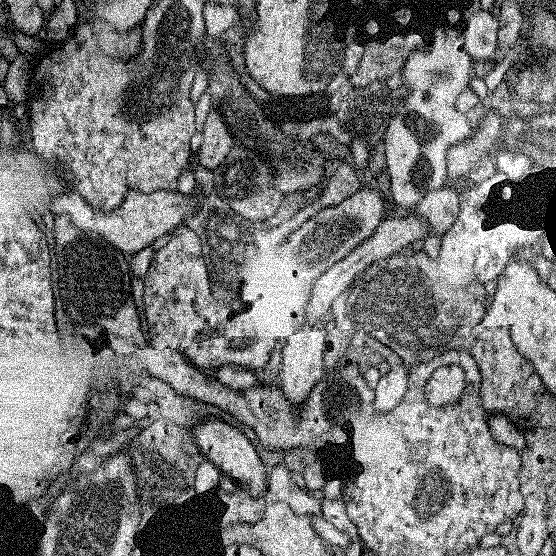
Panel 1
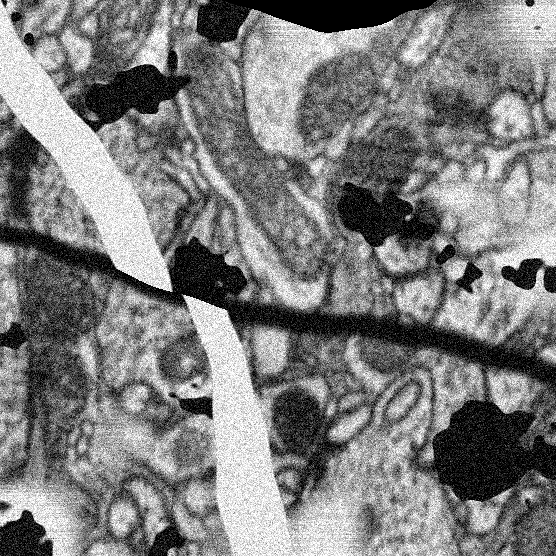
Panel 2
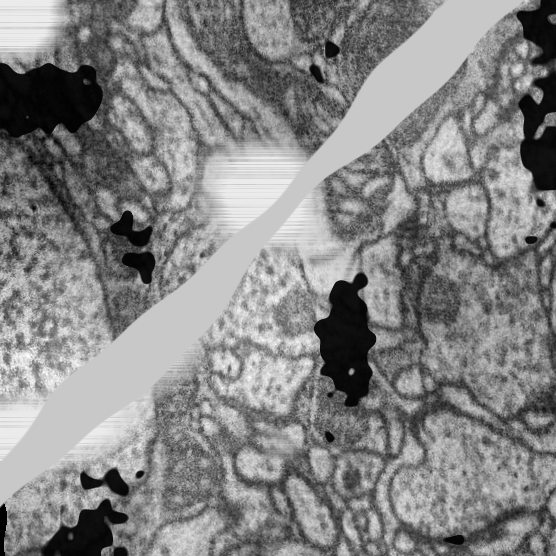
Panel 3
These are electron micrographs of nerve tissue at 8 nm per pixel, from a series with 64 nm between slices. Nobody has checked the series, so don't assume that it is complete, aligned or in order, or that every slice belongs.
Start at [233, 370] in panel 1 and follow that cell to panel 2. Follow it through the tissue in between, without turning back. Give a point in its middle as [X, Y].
[135, 400]

